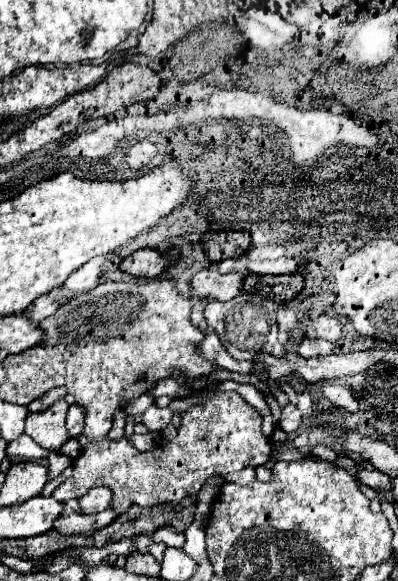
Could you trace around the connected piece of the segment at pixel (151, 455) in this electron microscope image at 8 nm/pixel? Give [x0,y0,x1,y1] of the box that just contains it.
[52,391,272,515]

